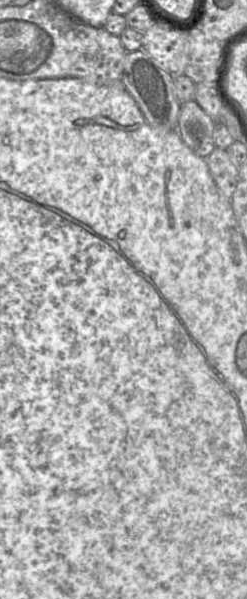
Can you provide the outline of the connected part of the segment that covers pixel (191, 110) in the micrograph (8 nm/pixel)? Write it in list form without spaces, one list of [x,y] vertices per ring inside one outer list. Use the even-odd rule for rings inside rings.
[[[194,100],[181,104],[175,130],[182,141],[200,157],[208,157],[214,148],[217,148],[214,143],[215,123]]]

